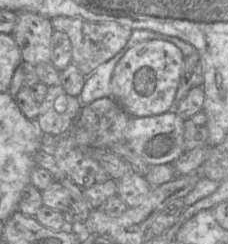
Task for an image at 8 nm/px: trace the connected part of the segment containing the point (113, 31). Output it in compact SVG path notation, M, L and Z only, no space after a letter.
M57 16L50 19L54 31L68 35L72 46L72 64L87 78L100 65L112 59L127 44L132 30L117 23L94 23L78 18Z

